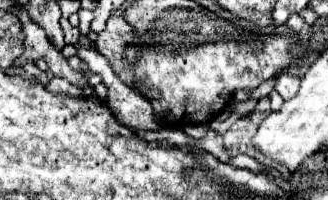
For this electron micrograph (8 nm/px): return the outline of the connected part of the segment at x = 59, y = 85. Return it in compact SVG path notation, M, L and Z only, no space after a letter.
M51 77L45 87L47 87L47 91L57 91L57 93L67 93L67 95L73 95L73 97L81 97L81 89L71 85L69 81L65 81L61 77Z

